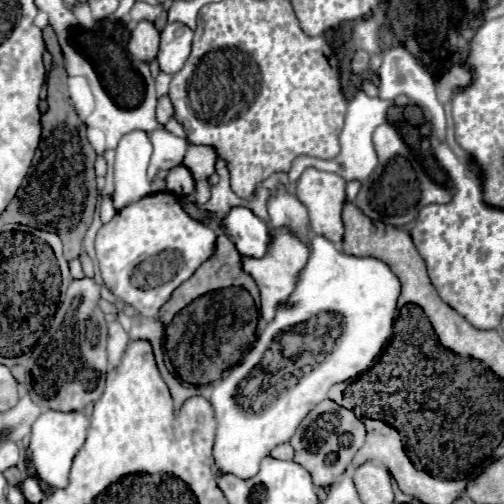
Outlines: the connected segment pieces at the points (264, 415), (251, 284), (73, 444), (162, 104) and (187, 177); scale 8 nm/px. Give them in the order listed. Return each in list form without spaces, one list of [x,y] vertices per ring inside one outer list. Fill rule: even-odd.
[[[314,237],[312,239],[312,247],[310,247],[310,259],[308,265],[304,267],[304,271],[300,273],[300,281],[294,289],[294,293],[290,295],[290,303],[294,303],[292,307],[280,307],[274,321],[264,323],[262,319],[258,322],[256,330],[256,343],[254,347],[244,355],[244,359],[234,365],[232,369],[228,369],[220,381],[214,383],[212,395],[210,395],[210,403],[214,407],[214,415],[216,415],[216,441],[214,441],[214,467],[218,471],[218,475],[222,473],[232,473],[240,479],[250,479],[252,475],[258,473],[260,461],[280,443],[290,441],[290,437],[294,435],[296,427],[300,425],[300,421],[308,415],[308,411],[318,405],[320,401],[326,399],[328,389],[334,383],[340,381],[348,381],[358,377],[360,373],[368,371],[374,361],[378,359],[382,347],[386,345],[386,341],[394,335],[394,322],[398,316],[396,303],[400,295],[400,281],[398,277],[390,271],[390,267],[386,263],[382,263],[380,259],[374,257],[352,257],[346,255],[342,251],[338,251],[328,239],[324,237]],[[330,315],[330,323],[326,325],[326,329],[334,329],[336,337],[334,337],[334,347],[326,353],[326,357],[314,365],[314,369],[310,373],[306,373],[294,387],[284,389],[270,405],[266,405],[262,401],[262,395],[256,387],[248,387],[248,377],[254,371],[254,367],[258,367],[258,363],[262,361],[266,349],[270,349],[272,341],[276,335],[282,335],[284,331],[294,329],[298,323],[308,323],[316,317],[328,317]]]
[[[220,235],[216,239],[216,251],[212,253],[210,259],[206,259],[198,269],[196,273],[184,281],[174,293],[172,293],[172,299],[168,303],[164,303],[164,307],[160,309],[160,315],[158,315],[158,321],[162,325],[166,325],[182,307],[186,307],[188,303],[192,303],[196,297],[204,295],[204,293],[210,293],[210,291],[216,291],[216,289],[222,289],[222,287],[244,287],[250,291],[250,295],[254,297],[254,301],[258,303],[260,301],[260,291],[258,291],[258,285],[256,281],[242,269],[242,257],[240,253],[236,251],[236,245],[232,243],[232,237],[230,235]]]
[[[50,409],[42,413],[32,425],[32,437],[30,437],[30,453],[32,453],[32,463],[36,467],[36,475],[54,489],[66,487],[72,459],[84,445],[86,431],[88,431],[86,411],[66,411],[64,413],[64,411]]]
[[[162,97],[158,101],[158,109],[156,109],[156,117],[158,117],[158,123],[160,125],[166,125],[166,121],[174,115],[174,109],[172,109],[172,103],[168,97]]]
[[[178,165],[178,167],[170,169],[166,183],[168,183],[168,191],[174,193],[174,195],[180,195],[180,197],[192,195],[196,191],[192,171],[188,167],[184,167],[184,165]]]

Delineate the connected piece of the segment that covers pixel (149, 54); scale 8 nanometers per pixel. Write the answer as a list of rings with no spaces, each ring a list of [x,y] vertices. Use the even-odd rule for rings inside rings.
[[[142,21],[132,31],[132,37],[130,37],[130,43],[128,43],[128,51],[130,51],[130,55],[134,59],[152,63],[156,59],[156,55],[158,55],[158,43],[160,43],[158,29],[152,23]]]

